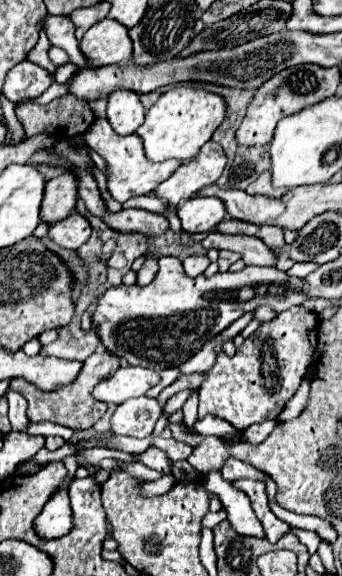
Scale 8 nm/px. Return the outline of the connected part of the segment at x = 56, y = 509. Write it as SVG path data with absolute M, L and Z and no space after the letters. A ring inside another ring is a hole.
M74 455L66 457L63 462L68 471L68 476L58 486L58 490L50 496L50 500L42 508L40 516L34 520L34 528L36 528L38 536L42 536L42 538L60 538L60 536L68 534L68 530L72 528L72 522L70 522L72 510L70 510L66 488L68 488L68 482L74 478L78 469L78 462Z

